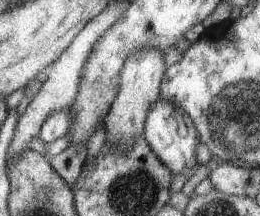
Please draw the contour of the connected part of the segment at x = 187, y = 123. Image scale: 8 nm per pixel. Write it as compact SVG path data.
M159 97L153 104L145 122L143 137L159 161L173 175L181 175L181 173L185 173L198 165L196 149L200 143L200 135L197 128L184 109L178 108L167 100L162 100Z

